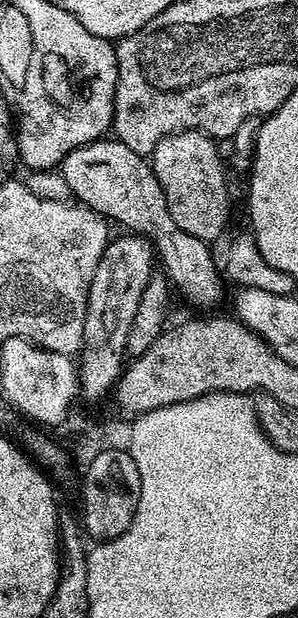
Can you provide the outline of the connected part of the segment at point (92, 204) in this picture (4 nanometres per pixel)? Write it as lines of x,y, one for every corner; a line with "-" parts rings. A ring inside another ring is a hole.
101,138
66,154
64,161
58,165
58,172
64,181
65,189
69,193
72,191
76,195
73,197
85,208
107,218
113,225
121,224
124,227
121,229
129,233
147,236
152,241
159,267
160,264
164,267
161,268
163,275
168,277
175,291
177,288
182,295
197,300
204,308
210,307
223,294
225,281
222,279
221,269
219,267
216,269
216,260
208,249
211,248
209,241
199,240
186,234
177,226
174,218
170,218
170,210
166,206
166,194
162,194
162,186
158,186
158,178
154,174
151,163
145,157
130,150
130,146
126,146
118,139

